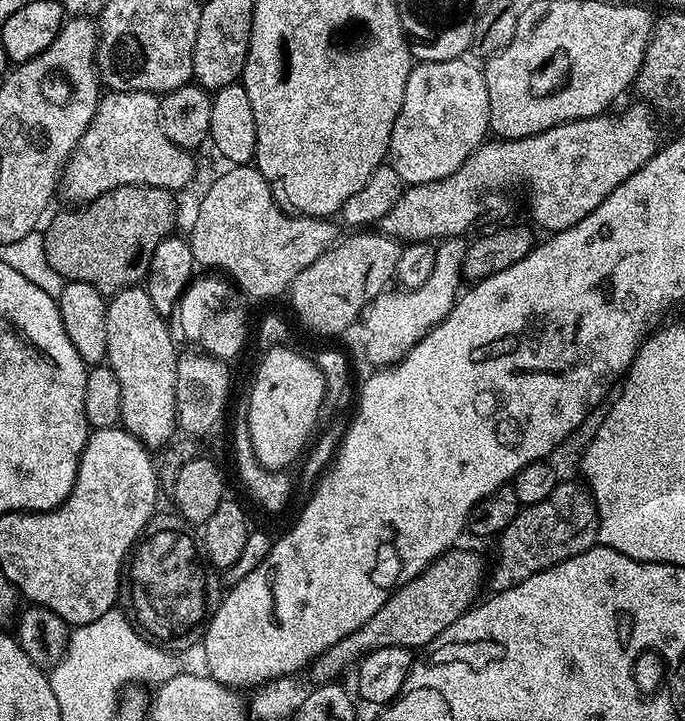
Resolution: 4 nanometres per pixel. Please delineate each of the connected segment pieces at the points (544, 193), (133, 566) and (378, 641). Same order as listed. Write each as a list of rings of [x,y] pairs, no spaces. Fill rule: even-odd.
[[[643,103],[632,104],[625,112],[617,116],[605,114],[591,116],[585,120],[575,120],[554,126],[537,136],[527,136],[517,140],[492,138],[480,145],[462,162],[454,174],[442,178],[438,182],[413,184],[405,187],[403,194],[394,202],[390,214],[380,219],[379,231],[385,236],[391,236],[397,242],[411,241],[439,241],[449,236],[463,237],[476,220],[483,218],[487,212],[496,212],[504,202],[504,191],[507,188],[516,188],[524,184],[528,191],[528,208],[532,216],[545,228],[545,233],[561,232],[586,218],[594,206],[602,203],[614,189],[630,174],[634,174],[661,147],[660,132],[652,121],[652,116],[643,108]]]
[[[156,518],[149,520],[140,539],[132,545],[118,593],[118,608],[132,623],[136,633],[145,640],[158,645],[159,648],[167,648],[173,654],[180,654],[183,648],[201,643],[202,633],[210,619],[210,609],[214,604],[212,584],[208,581],[210,568],[202,559],[201,549],[197,541],[196,544],[192,541],[190,533],[175,532],[172,528],[160,528],[158,520]]]
[[[457,546],[444,552],[422,574],[418,574],[410,582],[393,592],[392,597],[385,602],[382,610],[370,618],[354,634],[346,634],[334,646],[313,660],[310,673],[316,679],[317,685],[330,684],[341,679],[340,675],[348,667],[383,648],[407,648],[420,650],[437,640],[449,626],[477,603],[481,595],[480,583],[486,580],[486,560],[476,552],[463,552],[463,547]]]

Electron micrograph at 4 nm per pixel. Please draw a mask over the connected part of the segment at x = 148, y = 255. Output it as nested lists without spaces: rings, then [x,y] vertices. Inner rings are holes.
[[[122,186],[115,188],[109,192],[104,192],[98,198],[87,201],[77,212],[60,212],[48,224],[48,229],[43,229],[44,245],[46,246],[46,259],[50,261],[50,266],[54,266],[54,270],[58,270],[58,274],[62,274],[65,281],[77,280],[78,282],[86,282],[90,286],[94,286],[99,292],[104,293],[105,297],[111,298],[116,293],[126,290],[127,288],[135,288],[148,275],[148,267],[154,258],[154,250],[158,246],[158,242],[162,242],[166,237],[173,235],[176,224],[176,199],[173,193],[167,188],[151,188],[150,186]]]

